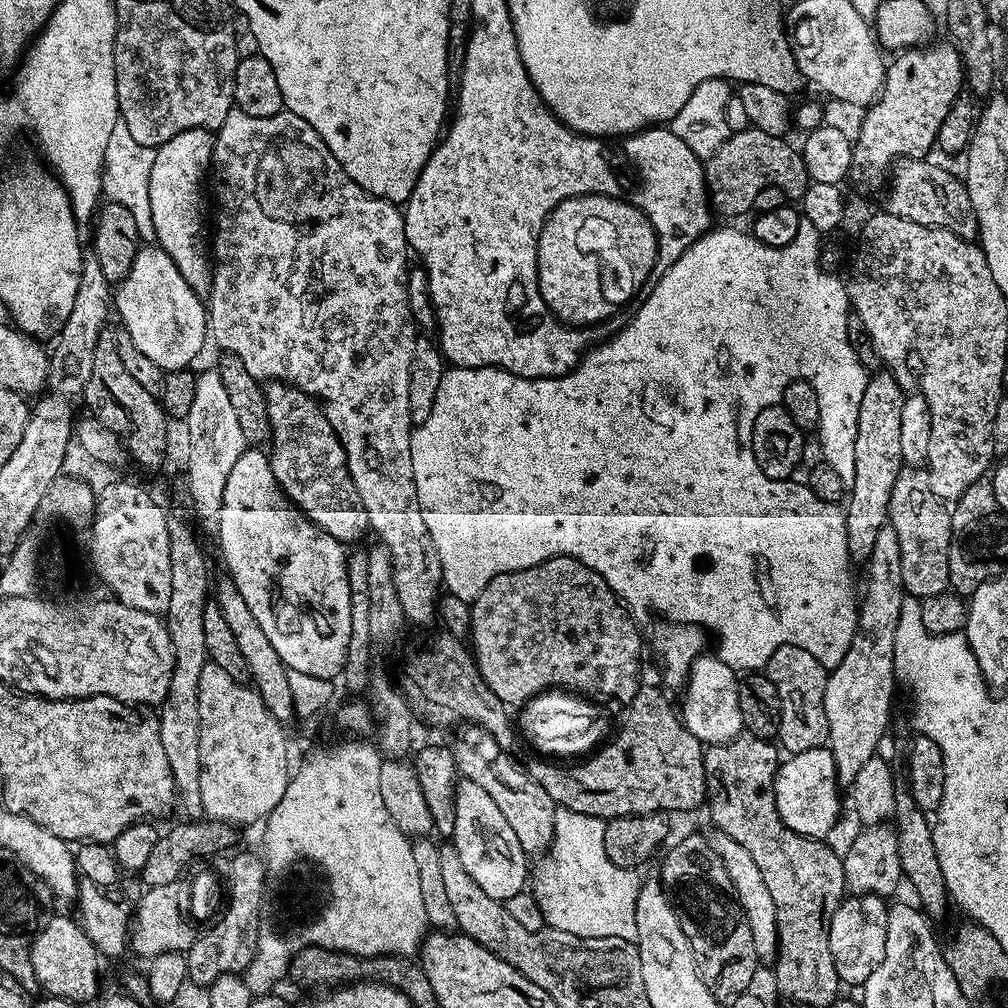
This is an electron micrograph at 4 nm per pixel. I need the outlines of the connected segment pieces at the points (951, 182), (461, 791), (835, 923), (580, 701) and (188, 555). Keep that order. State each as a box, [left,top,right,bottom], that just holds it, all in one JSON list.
[[883,158,978,241],[450,779,530,902],[830,895,889,986],[518,692,608,756],[159,515,212,821]]

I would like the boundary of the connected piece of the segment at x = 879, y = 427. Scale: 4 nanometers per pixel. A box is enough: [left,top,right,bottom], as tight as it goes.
[846,371,906,562]

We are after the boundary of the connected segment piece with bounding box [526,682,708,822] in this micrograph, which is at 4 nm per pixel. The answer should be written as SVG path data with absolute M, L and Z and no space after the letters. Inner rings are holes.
M641 683L626 706L628 717L624 720L624 729L608 745L581 759L581 764L559 768L556 764L547 764L544 758L527 761L526 767L534 782L560 808L605 822L651 812L692 812L699 804L701 807L708 794L705 745L686 730L677 705L675 708L668 701L669 693L660 688Z

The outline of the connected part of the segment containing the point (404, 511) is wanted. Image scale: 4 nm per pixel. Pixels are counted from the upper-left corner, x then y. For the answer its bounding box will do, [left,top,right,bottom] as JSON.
[206,110,444,625]

